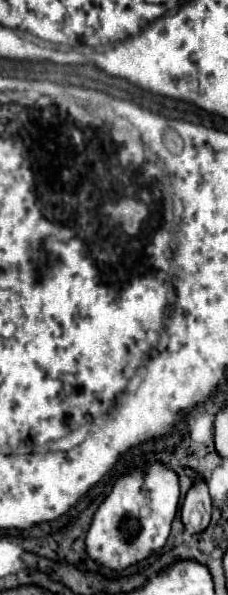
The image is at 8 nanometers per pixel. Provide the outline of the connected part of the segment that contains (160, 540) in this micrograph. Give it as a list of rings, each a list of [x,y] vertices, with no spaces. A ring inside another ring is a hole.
[[[160,462],[150,464],[146,470],[134,470],[132,474],[122,476],[94,514],[86,536],[86,554],[100,566],[126,570],[128,566],[148,558],[152,552],[158,552],[168,540],[178,510],[178,498],[178,476]],[[132,528],[138,530],[136,536],[132,536]]]

